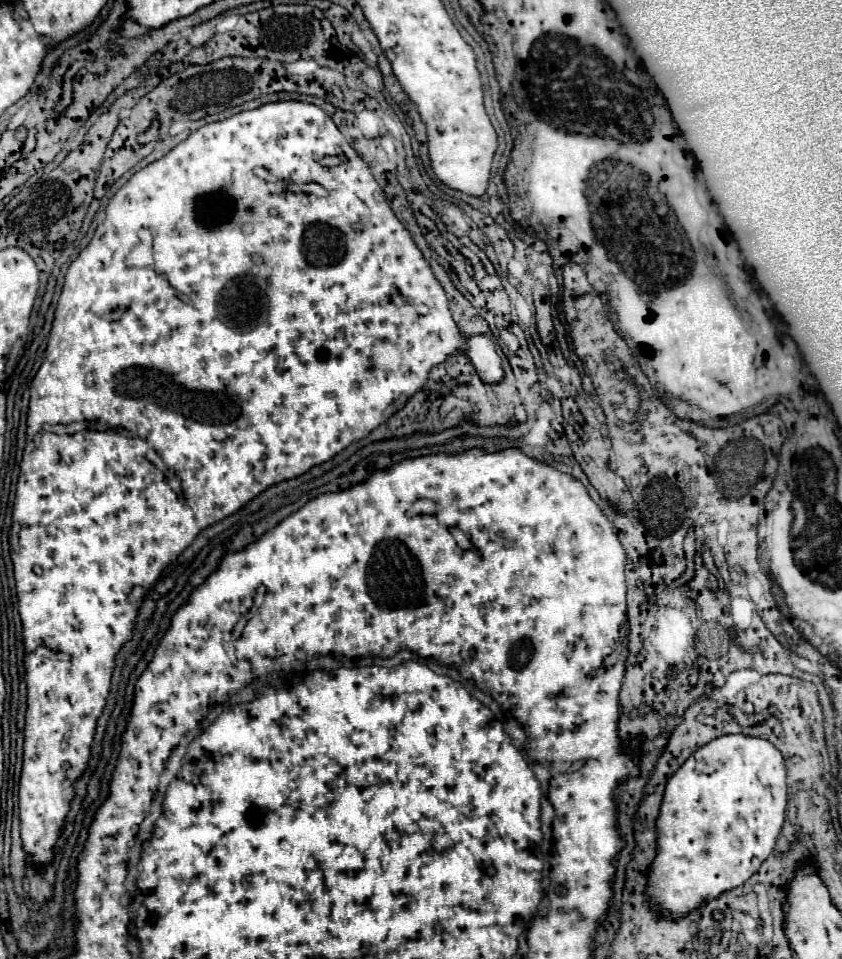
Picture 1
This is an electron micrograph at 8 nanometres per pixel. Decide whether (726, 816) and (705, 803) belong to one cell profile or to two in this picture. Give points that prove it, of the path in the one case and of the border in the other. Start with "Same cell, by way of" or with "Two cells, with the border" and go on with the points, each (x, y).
Same cell, by way of (719, 807)

